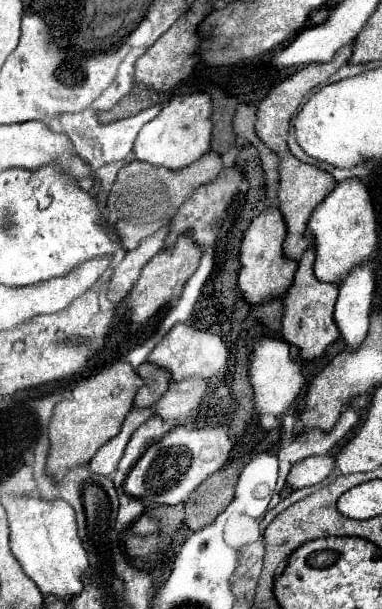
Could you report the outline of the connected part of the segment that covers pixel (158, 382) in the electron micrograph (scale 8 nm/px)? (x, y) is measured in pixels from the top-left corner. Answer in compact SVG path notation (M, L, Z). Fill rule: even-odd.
M141 363L137 367L139 377L143 377L143 387L137 391L133 407L135 409L143 409L143 407L151 407L155 401L159 401L159 397L167 391L169 387L169 373L157 365L151 363Z

